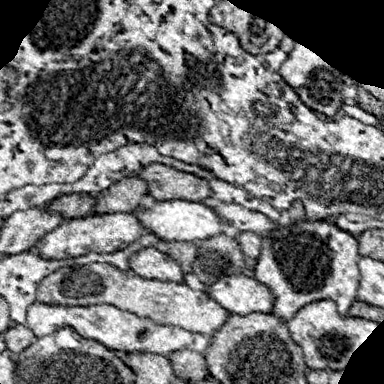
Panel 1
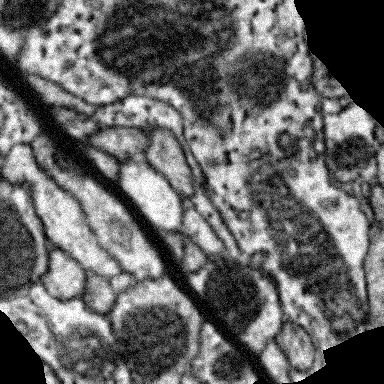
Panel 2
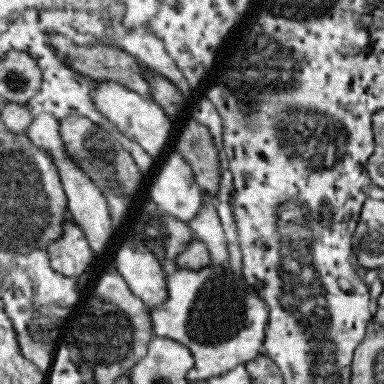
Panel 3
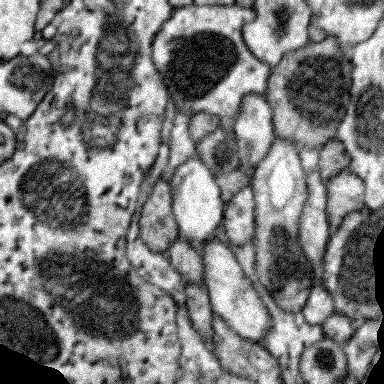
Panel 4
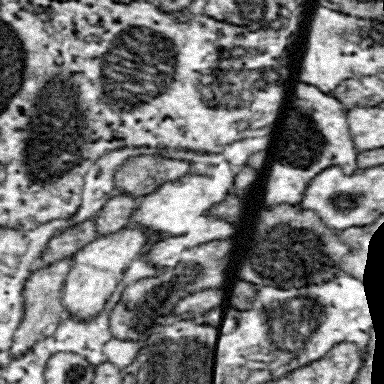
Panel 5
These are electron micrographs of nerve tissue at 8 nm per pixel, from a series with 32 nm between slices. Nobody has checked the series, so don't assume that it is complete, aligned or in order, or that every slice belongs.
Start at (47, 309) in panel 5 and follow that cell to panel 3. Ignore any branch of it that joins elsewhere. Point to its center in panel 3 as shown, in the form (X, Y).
(103, 63)

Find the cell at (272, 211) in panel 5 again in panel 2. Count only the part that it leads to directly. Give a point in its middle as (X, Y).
(157, 330)

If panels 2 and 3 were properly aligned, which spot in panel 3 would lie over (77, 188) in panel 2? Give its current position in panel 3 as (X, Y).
(107, 179)

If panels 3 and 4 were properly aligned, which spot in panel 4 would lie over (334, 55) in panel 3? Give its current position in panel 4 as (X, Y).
(0, 260)

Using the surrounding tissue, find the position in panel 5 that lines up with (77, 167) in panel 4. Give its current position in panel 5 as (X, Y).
(175, 77)

